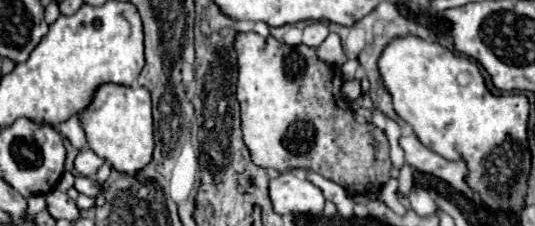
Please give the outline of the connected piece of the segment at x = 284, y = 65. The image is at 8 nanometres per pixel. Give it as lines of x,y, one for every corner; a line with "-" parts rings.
248,31
248,33
236,33
234,51
238,55
236,99
240,103
240,121
242,121
240,127
242,127
244,143
256,165
264,169
274,167
278,171
314,169
322,177
344,187
350,195
360,195
360,193
370,195
380,191
380,187
390,179
390,169
392,169
388,157
390,153
388,139
378,129
374,139
374,127
370,123
366,125
356,123
350,105
340,95
342,77
336,81
338,85
334,91
334,71
316,57
314,49
306,45
290,47
274,39
272,35
260,37
258,33

